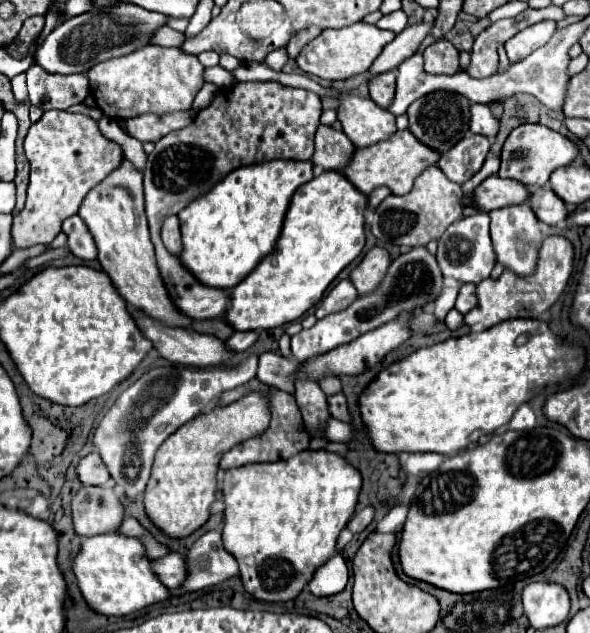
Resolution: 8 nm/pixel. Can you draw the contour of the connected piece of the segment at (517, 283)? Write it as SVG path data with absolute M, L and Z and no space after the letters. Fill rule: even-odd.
M551 235L543 241L541 253L537 257L537 273L533 277L517 277L515 273L509 273L509 269L503 271L499 279L485 279L477 285L477 307L471 309L465 317L463 323L473 327L473 325L483 325L485 329L507 321L507 319L535 319L543 311L547 311L563 293L573 269L573 245L565 237Z

